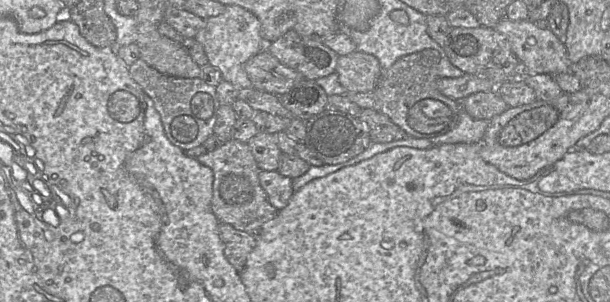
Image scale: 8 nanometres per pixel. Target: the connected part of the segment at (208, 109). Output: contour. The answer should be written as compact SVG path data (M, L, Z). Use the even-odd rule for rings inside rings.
M140 58L129 66L129 71L152 99L160 114L165 135L172 144L185 151L202 145L210 135L215 135L214 125L220 108L215 86L200 77L180 78L162 74Z

